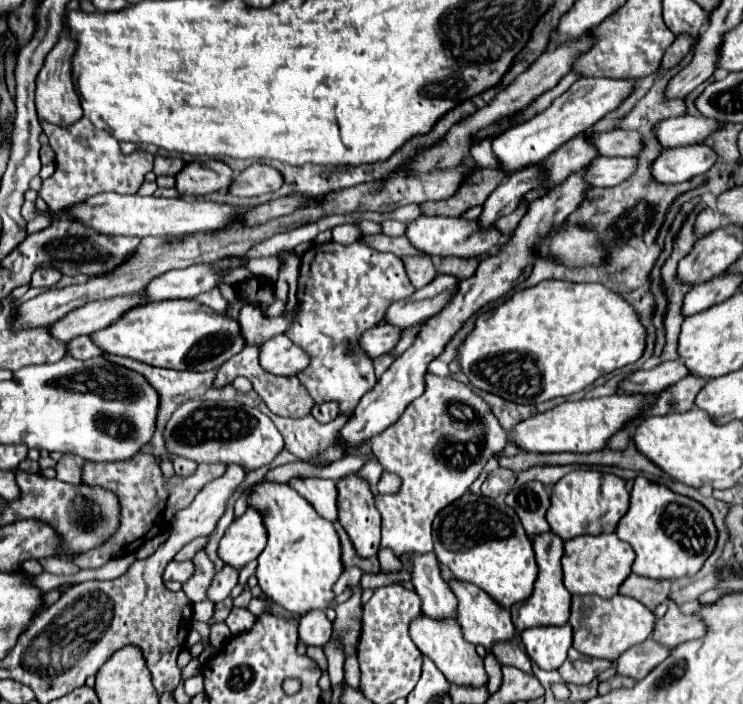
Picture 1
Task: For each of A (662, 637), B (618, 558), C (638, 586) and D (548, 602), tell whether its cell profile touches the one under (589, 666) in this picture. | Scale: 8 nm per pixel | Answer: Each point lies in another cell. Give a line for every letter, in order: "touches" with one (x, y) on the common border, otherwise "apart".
A: apart
B: apart
C: apart
D: apart

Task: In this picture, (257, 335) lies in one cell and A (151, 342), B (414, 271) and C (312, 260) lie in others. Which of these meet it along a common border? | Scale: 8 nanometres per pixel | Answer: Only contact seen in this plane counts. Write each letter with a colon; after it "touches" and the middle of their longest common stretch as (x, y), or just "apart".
A: touches (240, 334)
B: apart
C: touches (289, 324)

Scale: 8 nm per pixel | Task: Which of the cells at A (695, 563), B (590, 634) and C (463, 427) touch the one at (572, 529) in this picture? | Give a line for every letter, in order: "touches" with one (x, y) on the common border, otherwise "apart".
A: touches (625, 512)
B: apart
C: apart

